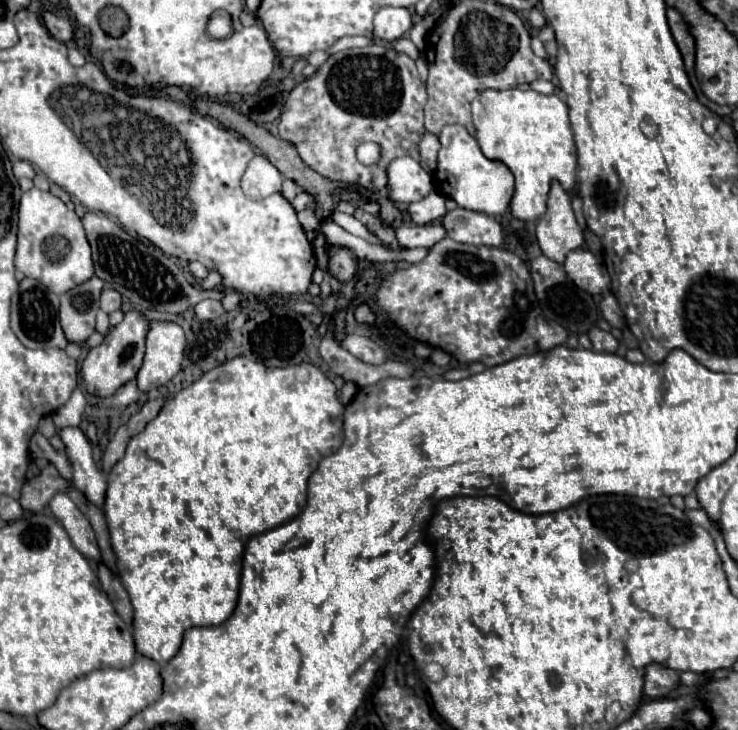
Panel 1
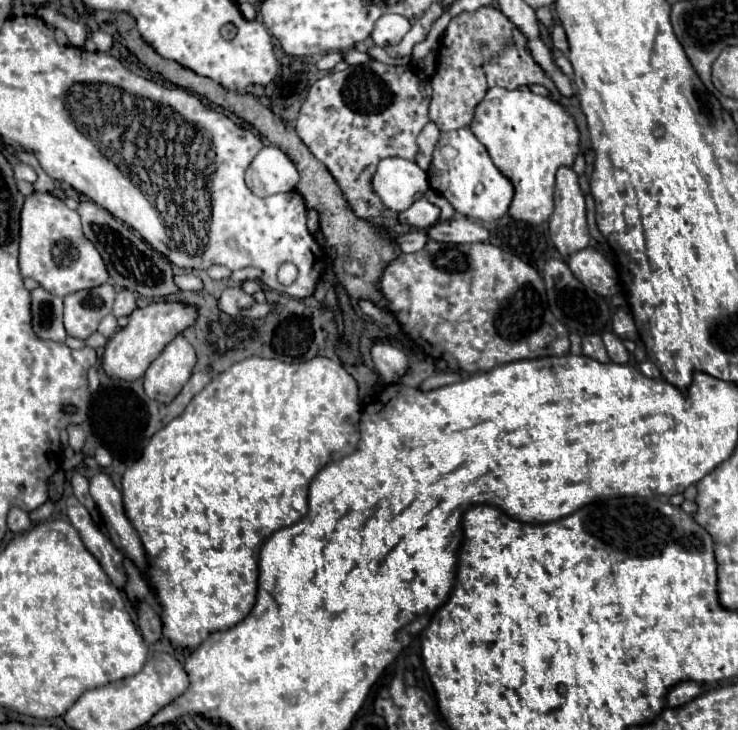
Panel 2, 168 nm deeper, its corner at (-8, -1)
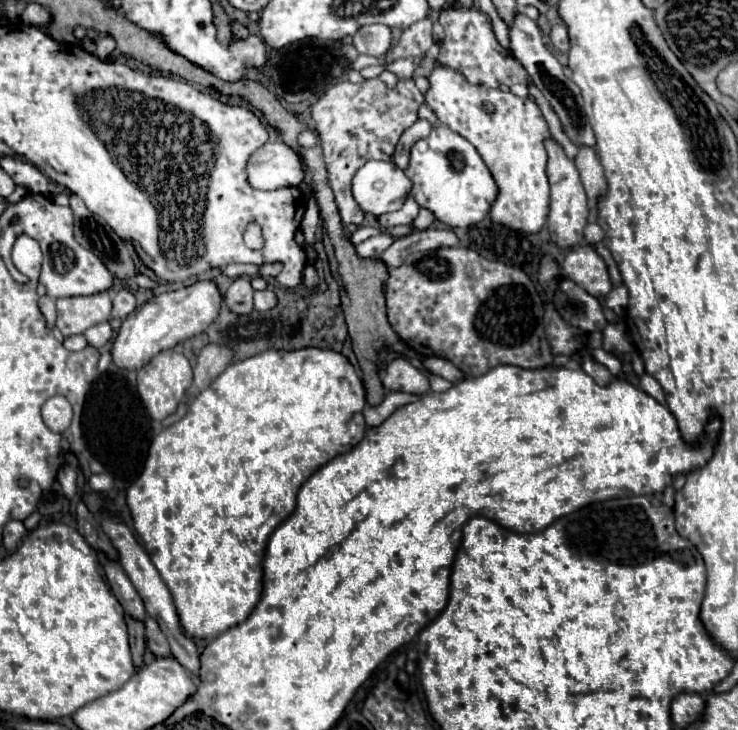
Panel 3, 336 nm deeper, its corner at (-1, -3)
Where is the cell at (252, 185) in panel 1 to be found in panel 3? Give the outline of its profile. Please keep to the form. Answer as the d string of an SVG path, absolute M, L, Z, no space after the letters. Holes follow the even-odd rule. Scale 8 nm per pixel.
M282 141L266 143L248 161L248 181L254 189L280 189L304 181L300 155Z

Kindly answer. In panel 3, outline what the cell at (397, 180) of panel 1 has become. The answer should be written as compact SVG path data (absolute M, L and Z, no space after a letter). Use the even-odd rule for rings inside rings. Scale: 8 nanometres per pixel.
M368 161L366 165L362 165L354 179L352 179L352 195L354 201L358 203L358 207L364 213L372 213L372 215L382 215L382 213L390 213L396 211L400 207L400 201L408 197L410 193L410 179L404 175L402 169L398 169L394 163L390 161Z

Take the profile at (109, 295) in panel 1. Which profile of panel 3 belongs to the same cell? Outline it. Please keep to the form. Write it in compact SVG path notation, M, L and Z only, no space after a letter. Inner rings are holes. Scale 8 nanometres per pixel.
M120 289L112 295L112 317L124 321L136 309L136 297L128 289Z

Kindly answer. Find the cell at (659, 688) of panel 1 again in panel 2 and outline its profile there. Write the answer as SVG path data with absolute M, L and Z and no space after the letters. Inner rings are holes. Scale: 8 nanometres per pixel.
M681 681L677 685L673 685L665 699L667 699L667 705L669 707L677 707L677 705L685 705L689 703L693 697L697 697L701 693L701 687L695 683L695 681Z

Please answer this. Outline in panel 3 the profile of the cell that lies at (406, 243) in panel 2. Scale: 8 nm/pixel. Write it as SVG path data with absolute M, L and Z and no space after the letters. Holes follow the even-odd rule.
M378 233L378 235L374 235L374 237L370 237L370 239L362 241L362 243L358 243L356 245L356 255L364 257L364 259L380 255L386 247L390 247L390 243L392 243L392 237L388 233Z

